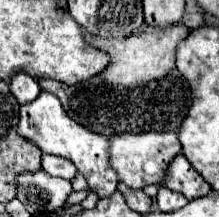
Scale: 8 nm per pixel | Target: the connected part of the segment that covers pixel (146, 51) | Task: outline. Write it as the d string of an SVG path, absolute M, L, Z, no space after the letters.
M172 24L164 30L152 30L140 26L126 38L96 38L84 32L88 42L110 54L110 66L80 84L66 86L56 80L38 80L40 88L60 98L66 114L92 132L100 132L106 138L114 138L122 132L142 134L150 130L178 130L190 108L188 82L176 68L176 46L190 34L186 24Z

